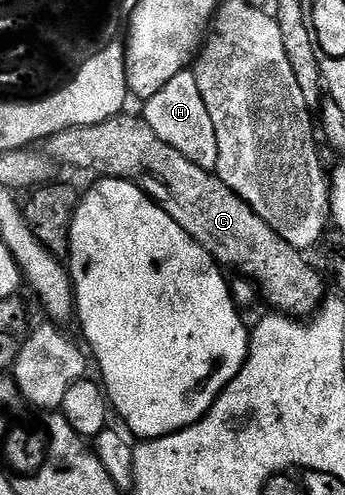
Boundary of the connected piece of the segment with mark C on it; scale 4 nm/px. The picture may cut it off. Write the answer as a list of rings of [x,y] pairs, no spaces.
[[[129,115],[112,116],[98,124],[63,130],[44,141],[43,151],[58,165],[70,164],[73,168],[94,172],[94,177],[133,181],[136,188],[142,188],[162,210],[171,214],[171,218],[175,218],[175,222],[179,222],[179,226],[183,226],[183,230],[187,230],[187,234],[191,234],[191,238],[199,242],[203,250],[212,254],[218,264],[230,264],[241,271],[238,273],[242,277],[252,280],[263,300],[265,296],[266,302],[273,307],[270,309],[294,318],[312,317],[326,299],[327,291],[320,274],[305,261],[306,253],[279,238],[275,230],[271,230],[271,226],[263,222],[255,210],[251,210],[247,201],[240,200],[210,169],[195,166],[195,162],[183,158],[179,150],[167,146],[167,142],[163,142],[163,138],[159,138],[159,134],[155,134],[155,130],[151,130],[149,123],[140,115]]]

